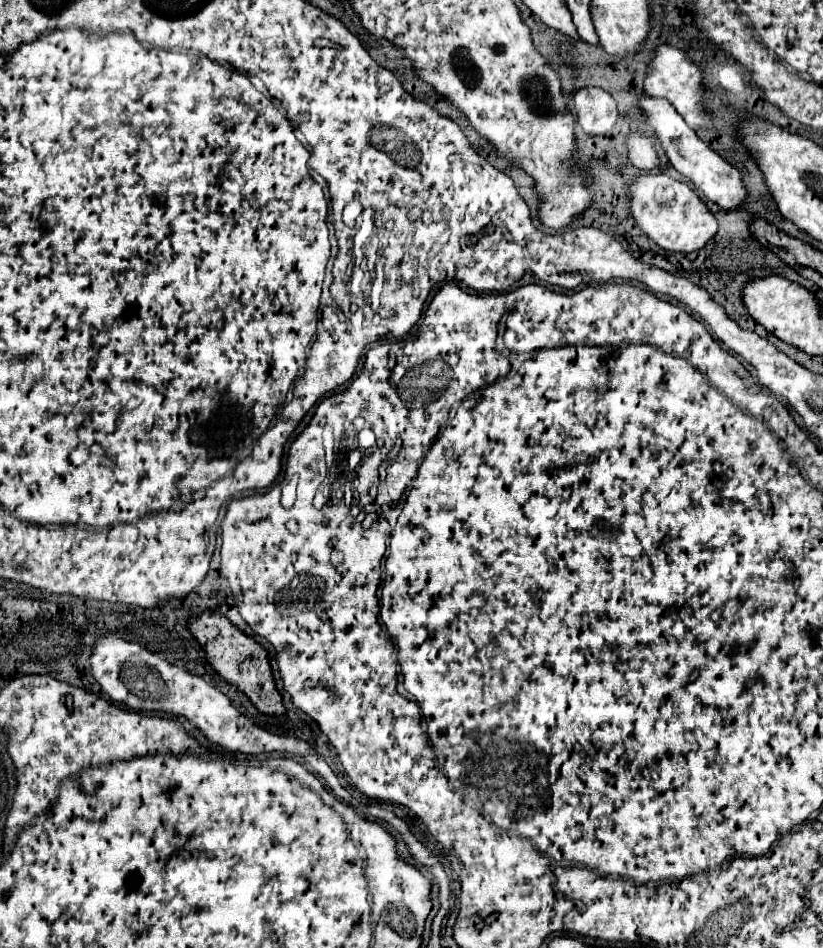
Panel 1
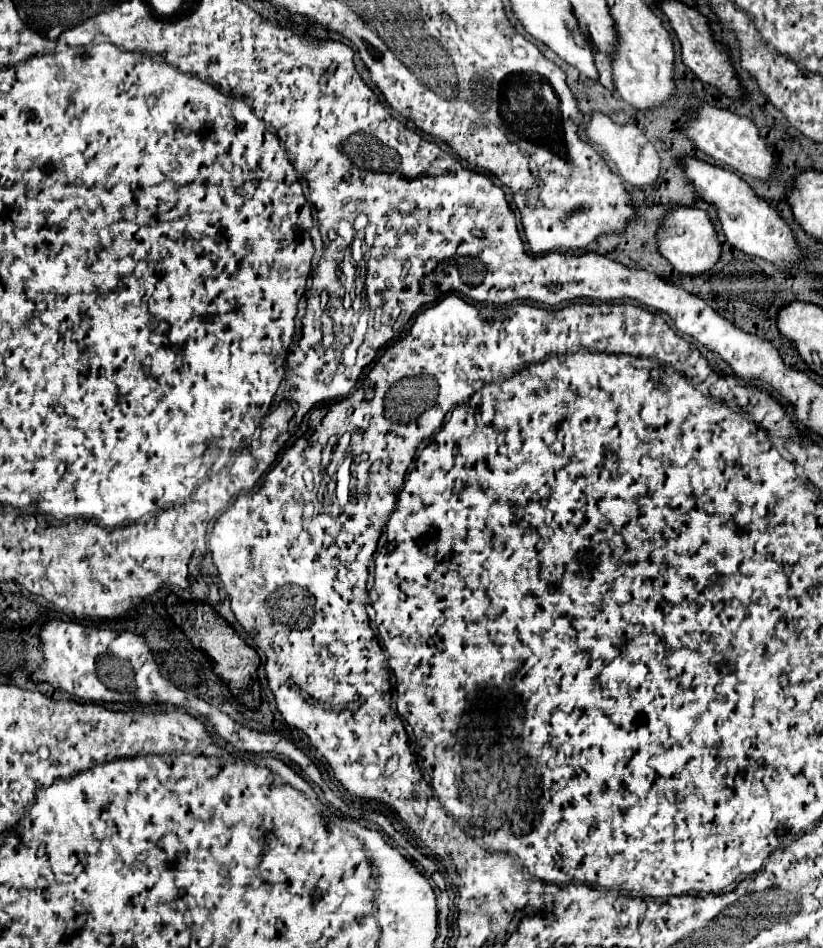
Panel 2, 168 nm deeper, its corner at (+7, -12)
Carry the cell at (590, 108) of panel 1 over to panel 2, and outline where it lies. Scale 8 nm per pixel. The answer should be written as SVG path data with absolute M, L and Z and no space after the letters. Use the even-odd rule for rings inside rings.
M594 113L586 125L586 133L588 133L588 139L592 145L602 147L610 155L618 174L626 183L630 183L634 187L644 187L658 177L660 157L656 153L654 145L644 137L644 133L636 125L619 125L614 123L608 115Z

